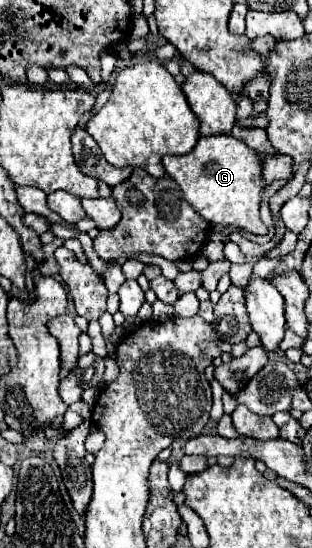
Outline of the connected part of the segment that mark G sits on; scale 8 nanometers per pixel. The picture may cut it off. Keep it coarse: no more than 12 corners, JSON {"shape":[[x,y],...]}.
{"shape":[[200,137],[162,159],[208,223],[264,235],[258,153]]}

